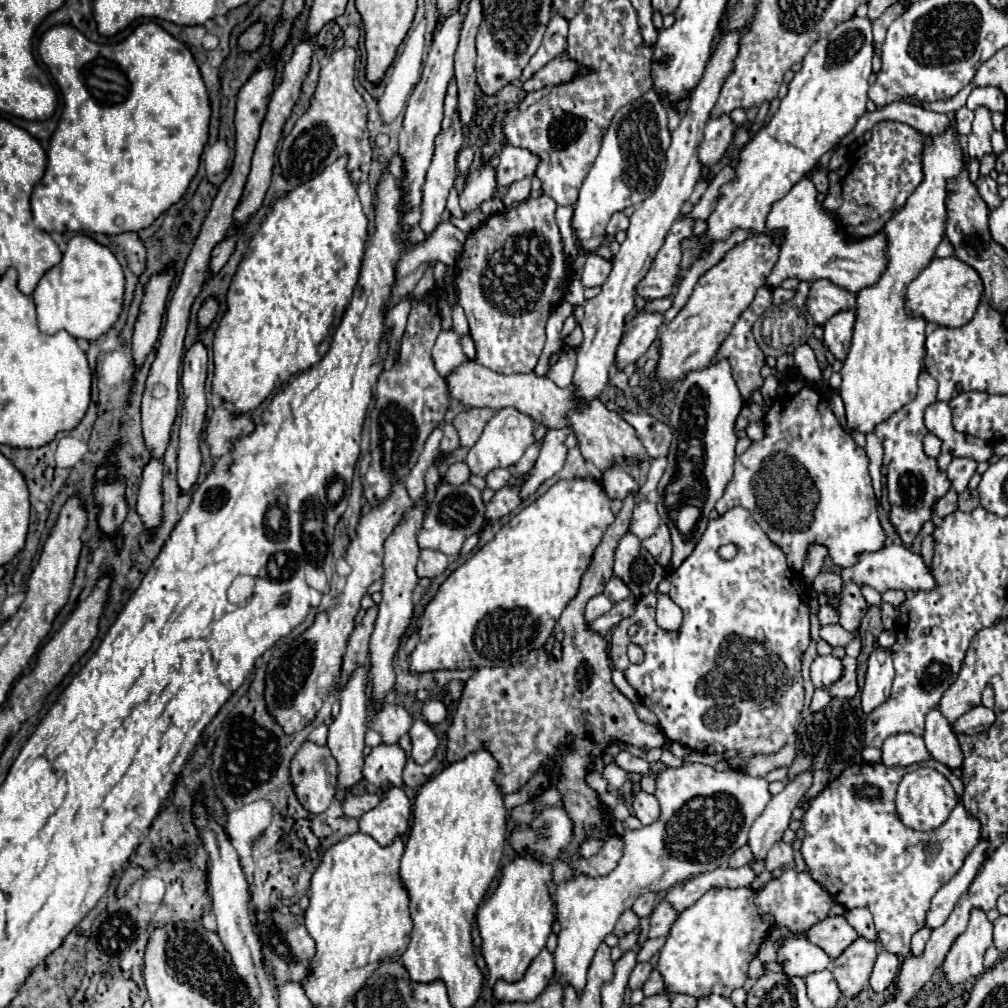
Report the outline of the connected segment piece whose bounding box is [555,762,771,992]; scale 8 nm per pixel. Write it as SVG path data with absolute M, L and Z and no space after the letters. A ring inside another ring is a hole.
M683 762L681 766L663 768L655 778L655 796L661 806L659 820L655 820L655 824L647 824L637 830L627 830L625 834L621 834L623 854L615 870L611 870L607 876L597 876L597 878L591 878L587 874L577 874L557 886L555 906L557 906L557 920L561 924L559 944L555 950L557 980L563 986L573 984L577 992L583 992L587 968L593 960L595 950L605 940L605 936L613 932L617 918L627 908L631 908L637 896L647 894L647 892L669 890L677 882L683 882L691 876L715 870L719 866L727 866L729 856L737 848L747 844L747 834L749 834L753 820L765 810L771 798L767 786L769 782L765 778L755 778L741 770L719 772L715 770L715 766L693 764L693 762ZM573 882L579 882L579 896L573 896Z

